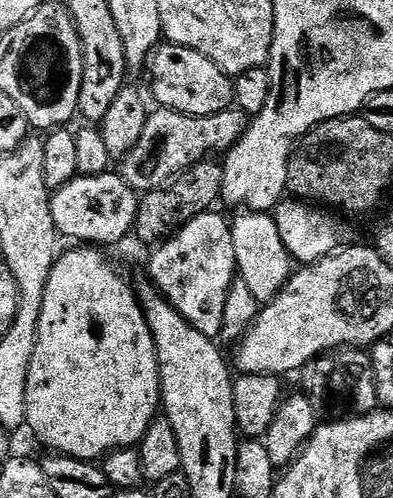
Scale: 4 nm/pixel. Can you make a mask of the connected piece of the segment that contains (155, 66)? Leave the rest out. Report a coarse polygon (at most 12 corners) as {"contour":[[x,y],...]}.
{"contour":[[190,46],[148,58],[159,107],[213,116],[235,105],[233,77]]}

